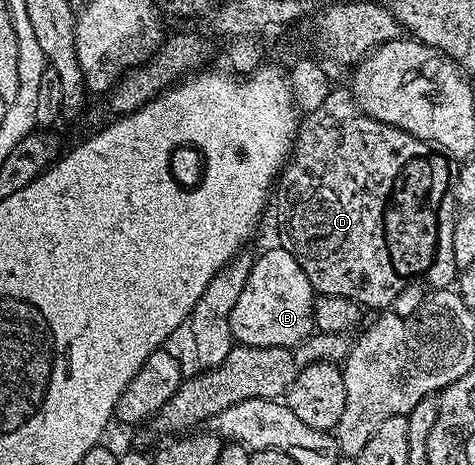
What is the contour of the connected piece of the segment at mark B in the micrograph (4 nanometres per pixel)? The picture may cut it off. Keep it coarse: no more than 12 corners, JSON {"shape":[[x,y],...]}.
{"shape":[[284,247],[253,259],[234,340],[291,347],[314,334],[315,292]]}

